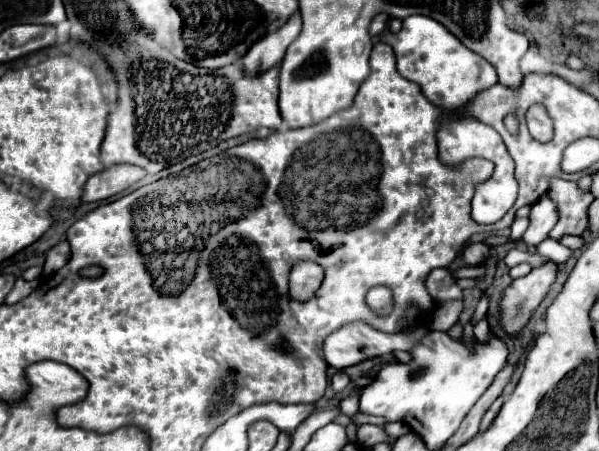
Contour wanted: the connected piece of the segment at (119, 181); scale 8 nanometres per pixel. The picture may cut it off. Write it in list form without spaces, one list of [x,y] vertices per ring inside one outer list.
[[[119,163],[119,165],[107,167],[107,169],[95,173],[93,177],[89,177],[89,181],[85,183],[83,201],[89,203],[89,201],[109,199],[109,197],[129,189],[133,183],[137,183],[145,175],[147,173],[141,167],[129,165],[129,163]]]

